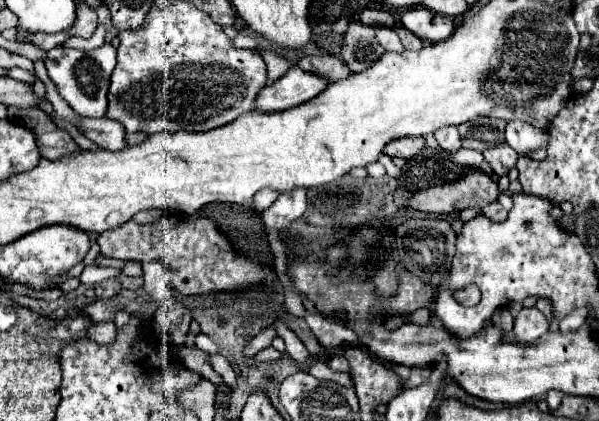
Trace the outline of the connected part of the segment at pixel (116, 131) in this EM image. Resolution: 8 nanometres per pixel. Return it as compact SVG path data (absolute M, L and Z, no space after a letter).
M80 118L78 120L78 130L92 140L94 144L98 144L100 148L106 150L120 150L126 146L124 142L124 128L122 124L118 124L116 120L110 118Z

